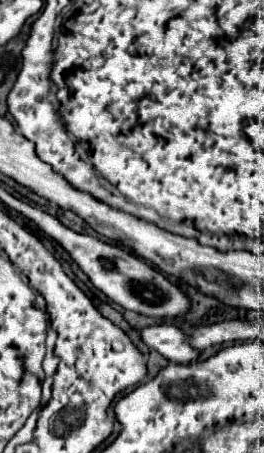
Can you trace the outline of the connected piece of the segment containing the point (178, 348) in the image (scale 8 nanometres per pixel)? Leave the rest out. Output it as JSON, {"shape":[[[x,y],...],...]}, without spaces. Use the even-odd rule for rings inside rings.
{"shape":[[[162,323],[144,327],[140,329],[140,339],[172,363],[192,363],[198,357],[198,351],[186,343],[184,331],[180,331],[176,325]]]}

